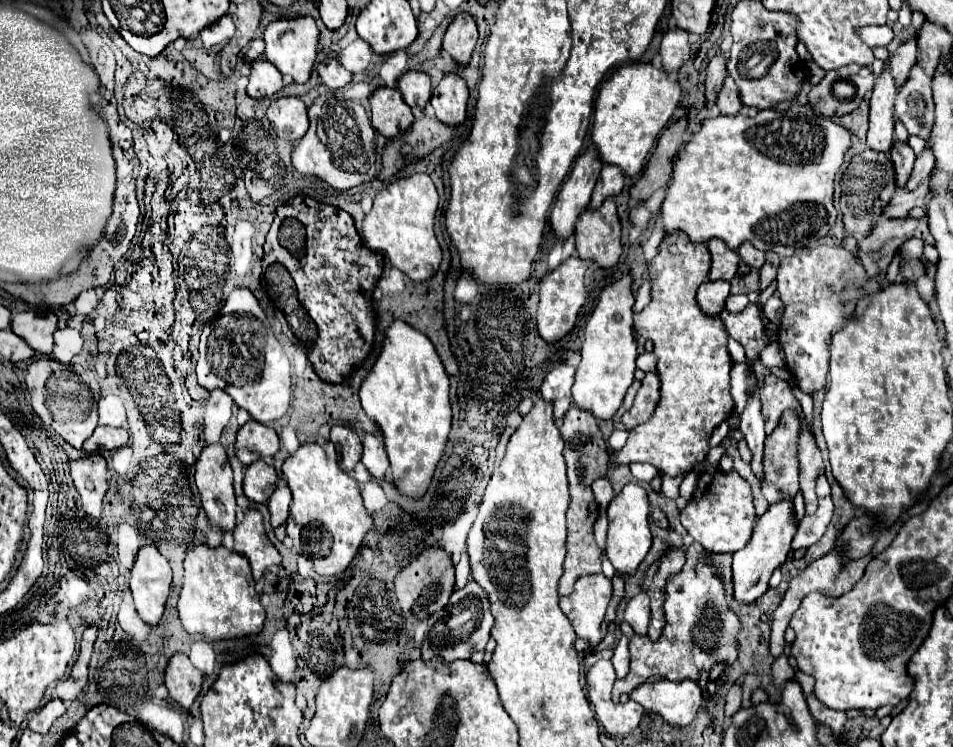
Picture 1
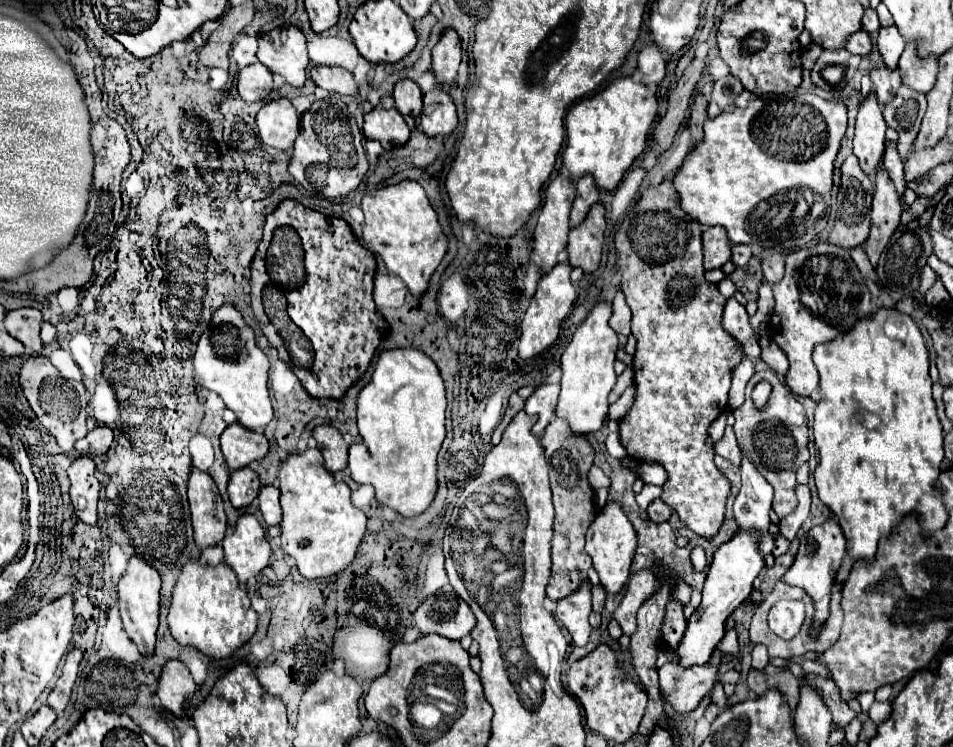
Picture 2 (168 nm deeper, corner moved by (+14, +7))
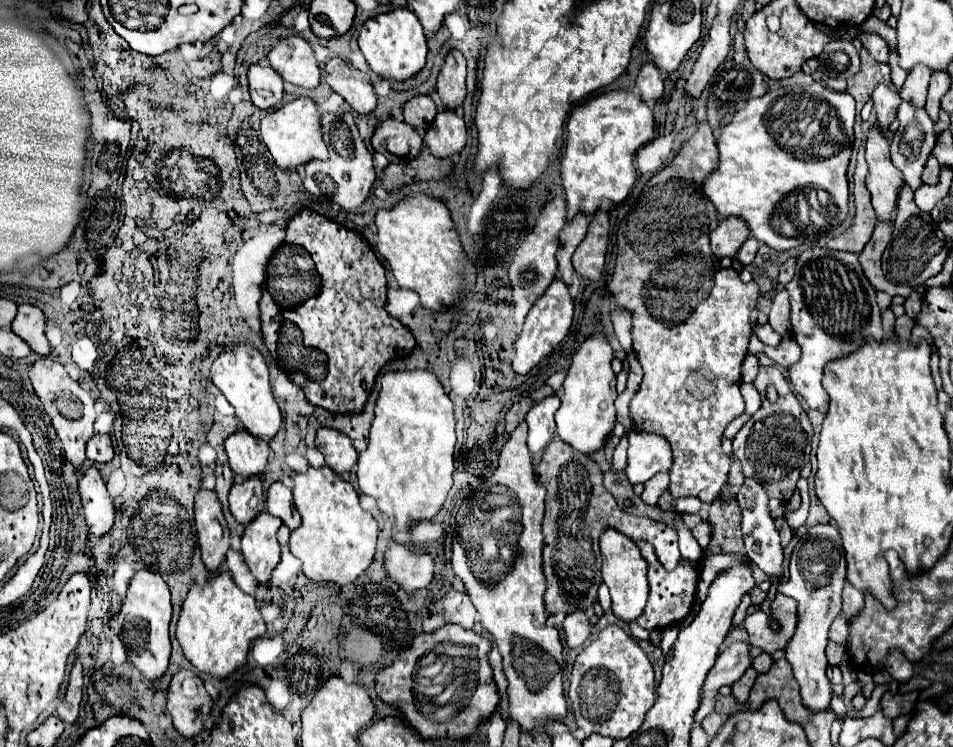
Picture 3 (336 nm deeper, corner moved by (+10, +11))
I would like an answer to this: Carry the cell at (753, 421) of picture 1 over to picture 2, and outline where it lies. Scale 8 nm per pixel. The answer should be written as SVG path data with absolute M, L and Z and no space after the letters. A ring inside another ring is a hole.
M745 453L741 455L741 483L743 487L733 505L739 531L751 531L751 529L761 531L763 533L761 553L767 555L775 547L773 539L767 533L773 487L769 487L769 481L765 481L765 477L753 465L753 459Z

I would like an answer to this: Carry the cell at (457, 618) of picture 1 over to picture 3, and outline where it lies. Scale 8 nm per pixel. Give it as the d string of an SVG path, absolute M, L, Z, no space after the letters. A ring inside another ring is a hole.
M451 589L443 601L433 603L429 607L429 611L431 613L445 613L447 623L457 623L461 627L473 627L475 613L477 613L471 599L455 589Z

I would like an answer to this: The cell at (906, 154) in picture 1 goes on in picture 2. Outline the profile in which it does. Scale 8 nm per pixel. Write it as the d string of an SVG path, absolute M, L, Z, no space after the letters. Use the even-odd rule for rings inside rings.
M885 167L875 171L875 195L873 195L873 209L871 209L871 233L865 243L865 251L871 263L879 261L881 251L889 243L891 235L899 225L899 217L903 213L897 189L893 187L893 179Z

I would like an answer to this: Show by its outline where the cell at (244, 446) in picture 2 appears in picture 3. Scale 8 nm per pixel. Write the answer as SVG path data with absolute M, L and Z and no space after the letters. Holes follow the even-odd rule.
M239 431L227 437L225 451L229 457L229 467L235 475L241 475L245 479L263 475L269 455L269 445L263 439L257 439L247 431Z

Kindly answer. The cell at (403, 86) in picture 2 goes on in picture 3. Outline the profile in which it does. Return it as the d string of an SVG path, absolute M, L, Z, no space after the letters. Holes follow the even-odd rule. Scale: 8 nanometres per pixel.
M417 95L415 99L411 99L403 105L405 123L411 125L413 129L429 127L433 123L435 115L437 115L437 107L435 107L433 99L427 95Z

